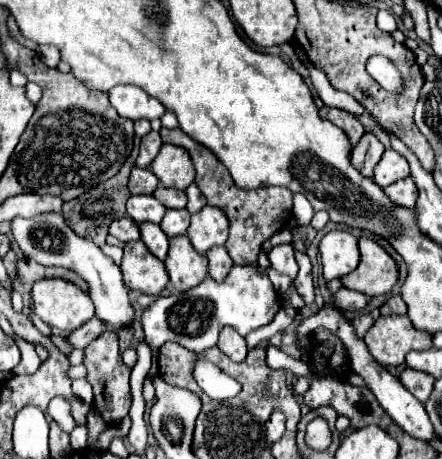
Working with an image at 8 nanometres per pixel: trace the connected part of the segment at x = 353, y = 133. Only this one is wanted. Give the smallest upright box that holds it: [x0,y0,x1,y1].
[320,107,364,147]

